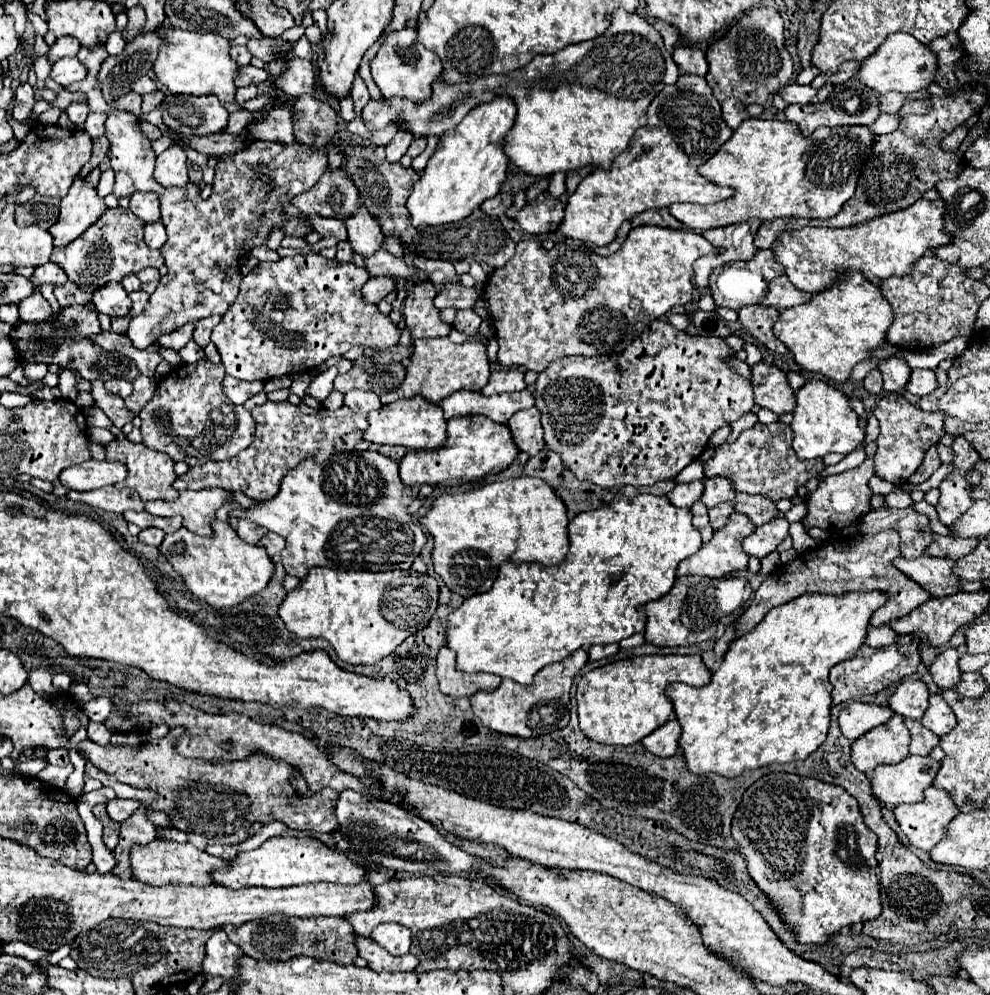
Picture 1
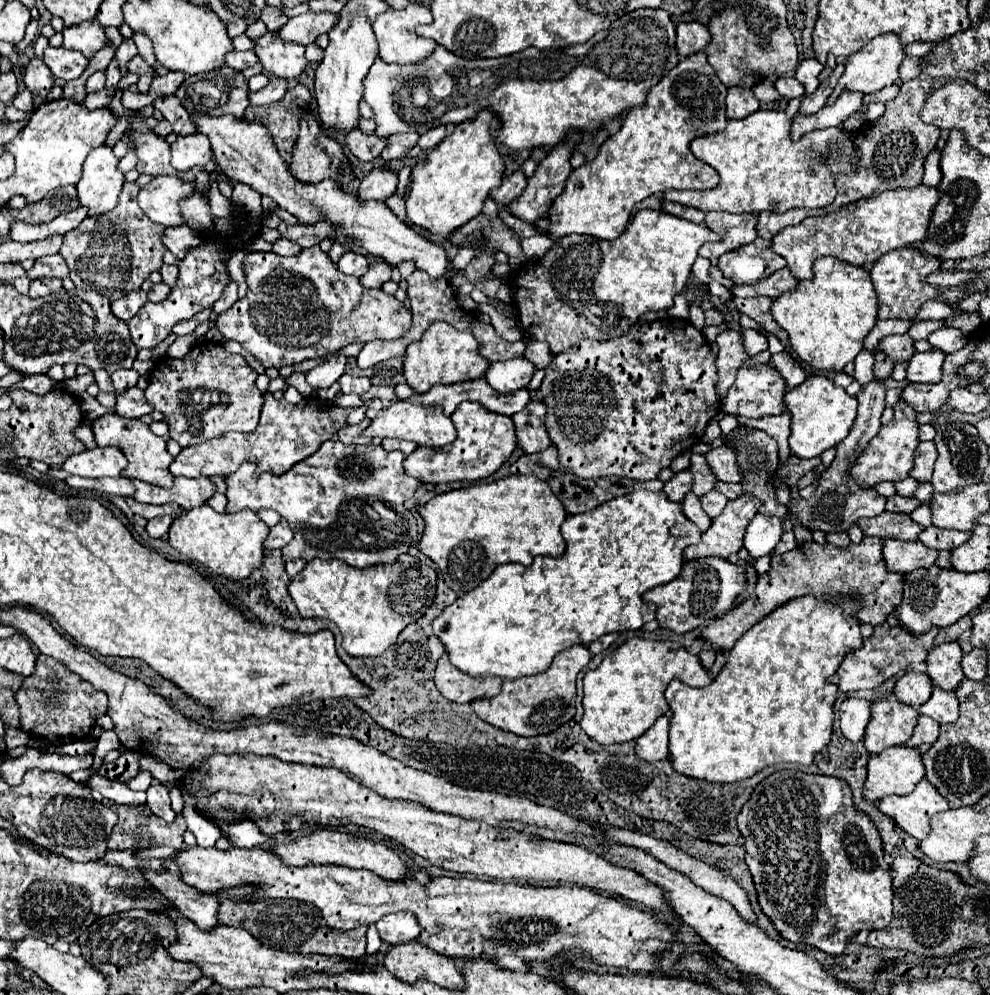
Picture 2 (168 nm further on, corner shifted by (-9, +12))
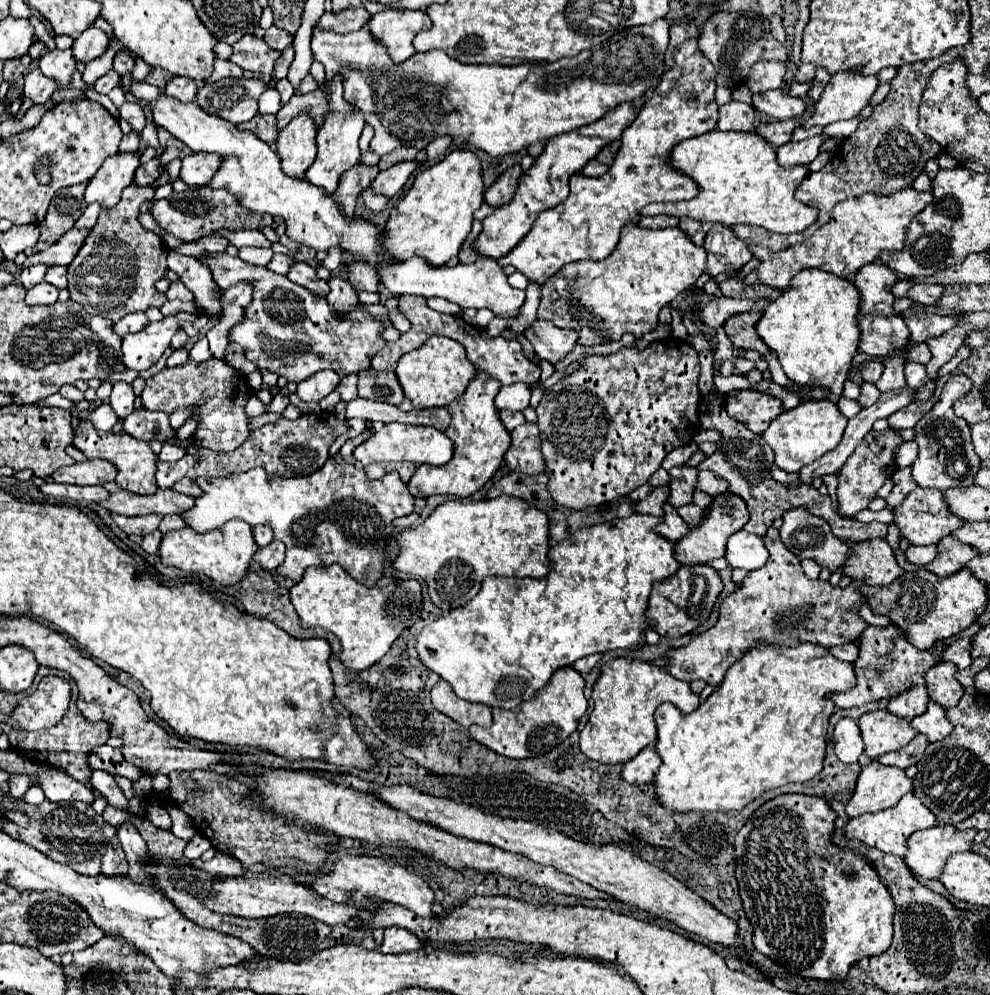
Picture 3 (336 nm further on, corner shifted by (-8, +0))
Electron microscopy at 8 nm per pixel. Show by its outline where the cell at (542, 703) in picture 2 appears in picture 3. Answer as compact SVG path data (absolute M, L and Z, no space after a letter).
M562 668L554 674L554 680L534 696L534 700L514 708L514 710L500 710L494 708L494 724L486 728L470 726L468 732L474 740L482 746L502 754L506 758L534 758L550 752L554 746L562 744L578 726L578 720L588 710L588 702L584 698L584 680L574 668Z

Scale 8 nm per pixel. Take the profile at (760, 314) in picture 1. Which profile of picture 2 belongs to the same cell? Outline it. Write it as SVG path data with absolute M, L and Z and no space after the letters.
M733 298L733 302L739 312L743 312L749 318L753 318L755 322L759 322L761 328L767 330L769 334L775 334L783 346L789 344L787 332L783 332L783 328L779 328L779 324L771 316L771 304L773 304L771 298Z

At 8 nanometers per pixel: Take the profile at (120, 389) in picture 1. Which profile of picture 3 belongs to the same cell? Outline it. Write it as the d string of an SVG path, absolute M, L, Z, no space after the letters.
M116 382L114 384L112 396L110 396L110 406L120 420L124 420L128 414L134 412L134 398L136 396L134 396L130 384L126 384L126 382Z

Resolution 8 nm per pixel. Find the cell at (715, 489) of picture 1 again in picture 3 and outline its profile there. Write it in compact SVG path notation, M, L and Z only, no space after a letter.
M676 466L670 472L670 494L668 494L668 502L672 506L682 506L686 502L692 502L692 492L694 492L694 484L696 484L696 468L688 468L688 466Z

